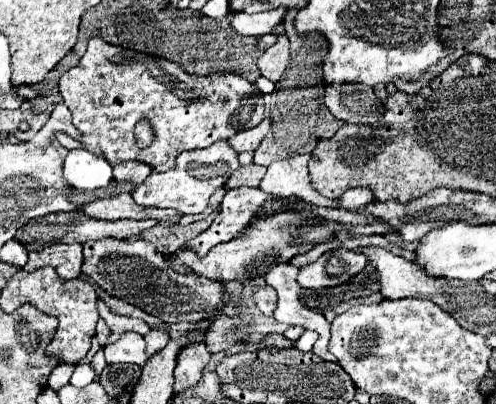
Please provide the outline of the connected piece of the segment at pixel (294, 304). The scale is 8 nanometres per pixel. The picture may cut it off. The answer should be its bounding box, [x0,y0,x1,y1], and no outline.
[267,263,335,361]

